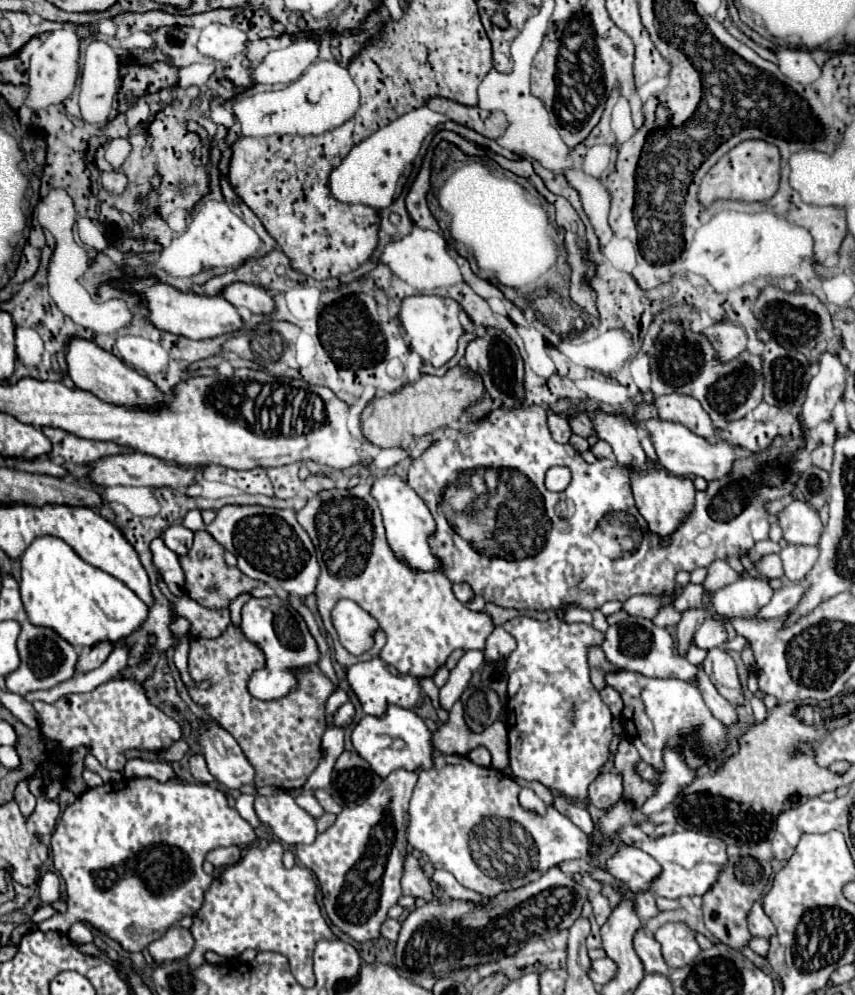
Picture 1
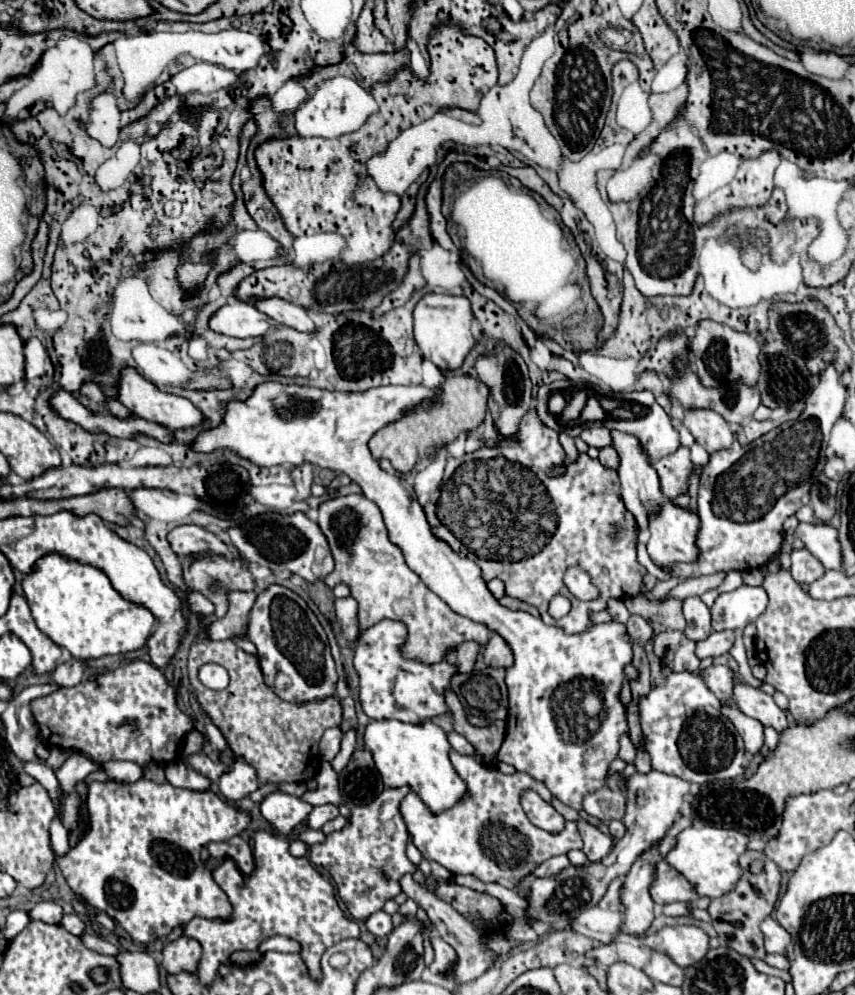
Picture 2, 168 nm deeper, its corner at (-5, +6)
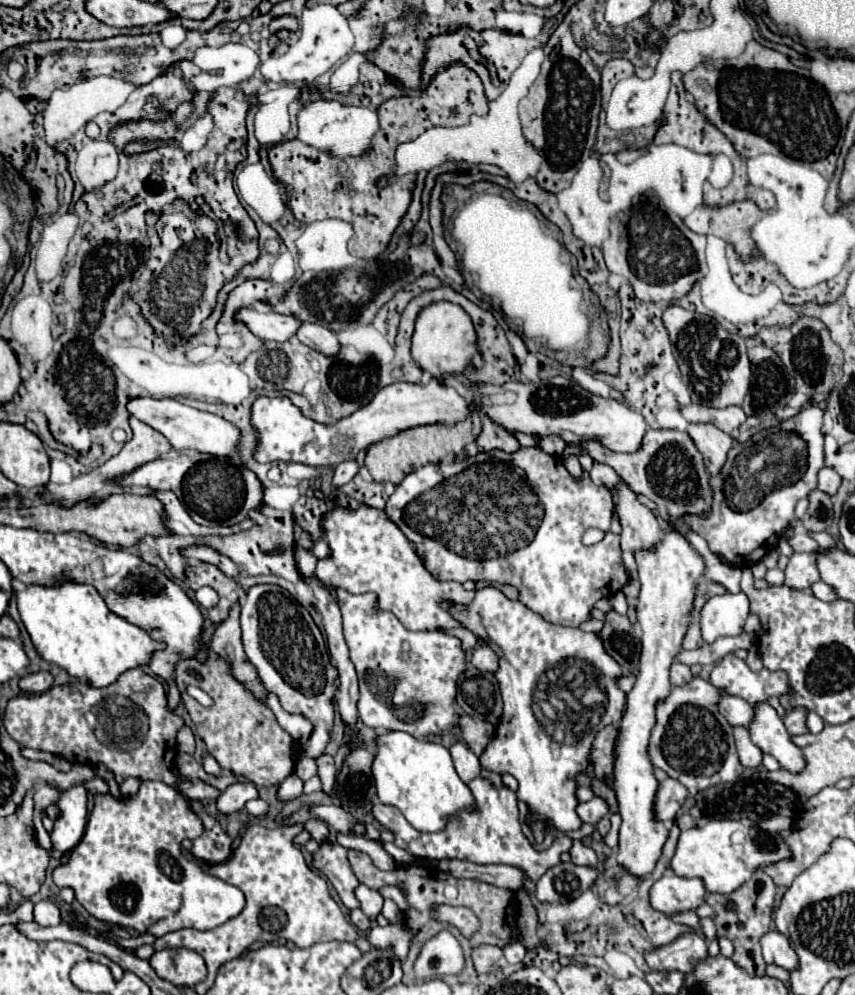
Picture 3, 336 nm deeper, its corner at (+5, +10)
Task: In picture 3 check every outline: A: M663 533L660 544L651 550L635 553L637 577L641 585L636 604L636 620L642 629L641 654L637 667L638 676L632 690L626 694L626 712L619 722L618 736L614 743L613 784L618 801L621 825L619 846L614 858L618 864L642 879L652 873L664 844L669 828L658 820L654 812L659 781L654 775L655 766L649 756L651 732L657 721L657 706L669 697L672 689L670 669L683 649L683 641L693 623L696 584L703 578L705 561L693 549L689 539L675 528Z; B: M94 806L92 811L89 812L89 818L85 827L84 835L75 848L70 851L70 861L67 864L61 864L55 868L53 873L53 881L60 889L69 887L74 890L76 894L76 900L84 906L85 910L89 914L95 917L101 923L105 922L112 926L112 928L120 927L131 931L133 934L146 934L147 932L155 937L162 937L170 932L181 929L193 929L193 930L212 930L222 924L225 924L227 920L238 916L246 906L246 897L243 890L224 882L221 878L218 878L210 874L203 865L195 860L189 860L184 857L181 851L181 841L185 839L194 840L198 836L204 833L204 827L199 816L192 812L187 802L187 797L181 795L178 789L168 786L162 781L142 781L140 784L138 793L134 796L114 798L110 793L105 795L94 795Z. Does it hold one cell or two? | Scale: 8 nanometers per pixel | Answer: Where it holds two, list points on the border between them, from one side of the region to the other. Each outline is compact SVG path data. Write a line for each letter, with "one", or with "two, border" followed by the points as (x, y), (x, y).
A: one
B: one

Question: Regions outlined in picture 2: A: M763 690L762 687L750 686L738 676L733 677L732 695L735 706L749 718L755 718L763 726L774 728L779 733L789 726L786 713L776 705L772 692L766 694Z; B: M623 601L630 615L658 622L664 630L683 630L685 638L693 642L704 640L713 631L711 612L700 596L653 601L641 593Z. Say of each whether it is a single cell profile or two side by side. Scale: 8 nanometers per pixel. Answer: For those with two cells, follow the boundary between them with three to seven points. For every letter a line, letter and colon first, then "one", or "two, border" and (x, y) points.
A: one
B: two, border (682, 600), (680, 608), (685, 621), (683, 629)

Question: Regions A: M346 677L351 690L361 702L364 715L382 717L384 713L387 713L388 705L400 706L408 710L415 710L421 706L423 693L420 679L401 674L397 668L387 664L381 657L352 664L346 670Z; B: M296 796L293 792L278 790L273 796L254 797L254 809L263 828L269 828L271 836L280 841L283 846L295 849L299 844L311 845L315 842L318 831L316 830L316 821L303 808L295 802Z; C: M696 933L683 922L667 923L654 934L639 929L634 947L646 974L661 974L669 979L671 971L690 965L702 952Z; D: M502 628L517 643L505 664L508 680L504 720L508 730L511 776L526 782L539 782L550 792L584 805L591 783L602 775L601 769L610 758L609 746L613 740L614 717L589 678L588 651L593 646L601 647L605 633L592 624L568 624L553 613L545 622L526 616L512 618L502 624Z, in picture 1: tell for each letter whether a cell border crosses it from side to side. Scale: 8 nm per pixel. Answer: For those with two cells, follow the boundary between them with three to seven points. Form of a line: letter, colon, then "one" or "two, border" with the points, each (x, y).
A: one
B: one
C: two, border (653, 934), (661, 949), (664, 961), (672, 969)
D: one

